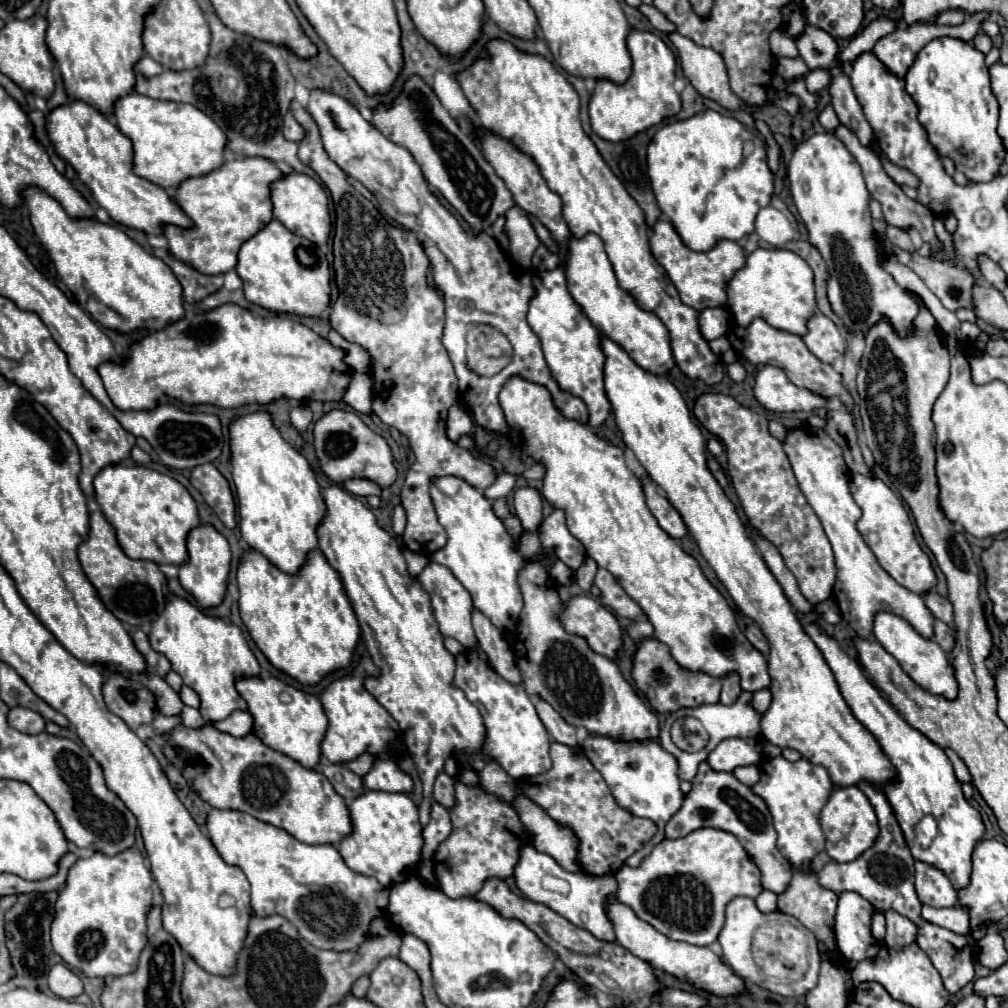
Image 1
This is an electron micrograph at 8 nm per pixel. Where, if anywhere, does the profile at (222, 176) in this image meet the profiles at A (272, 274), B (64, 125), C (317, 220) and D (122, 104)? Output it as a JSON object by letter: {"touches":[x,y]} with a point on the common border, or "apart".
{"A":{"touches":[249,239]},"B":{"touches":[184,213]},"C":{"touches":[270,195]},"D":{"touches":[195,177]}}

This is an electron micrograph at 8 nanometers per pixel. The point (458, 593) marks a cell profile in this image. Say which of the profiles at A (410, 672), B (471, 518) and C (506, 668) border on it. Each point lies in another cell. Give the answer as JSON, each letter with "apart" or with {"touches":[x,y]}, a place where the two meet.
{"A":{"touches":[431,606]},"B":{"touches":[456,579]},"C":{"touches":[472,625]}}

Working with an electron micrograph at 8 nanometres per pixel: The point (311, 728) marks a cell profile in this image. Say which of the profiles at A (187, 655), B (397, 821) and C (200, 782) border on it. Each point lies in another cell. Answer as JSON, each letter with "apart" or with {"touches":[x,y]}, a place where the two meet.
{"A":{"touches":[238,691]},"B":"apart","C":{"touches":[281,752]}}

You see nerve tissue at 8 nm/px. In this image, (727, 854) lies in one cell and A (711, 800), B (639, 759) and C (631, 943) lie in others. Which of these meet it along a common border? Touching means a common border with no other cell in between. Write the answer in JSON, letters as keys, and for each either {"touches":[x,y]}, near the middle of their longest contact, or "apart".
{"A":{"touches":[734,837]},"B":{"touches":[646,856]},"C":{"touches":[656,928]}}

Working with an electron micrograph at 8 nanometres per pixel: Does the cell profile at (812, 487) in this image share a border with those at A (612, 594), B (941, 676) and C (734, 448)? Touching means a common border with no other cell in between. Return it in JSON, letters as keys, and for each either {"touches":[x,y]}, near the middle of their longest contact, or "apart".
{"A":"apart","B":{"touches":[902,619]},"C":{"touches":[814,513]}}

